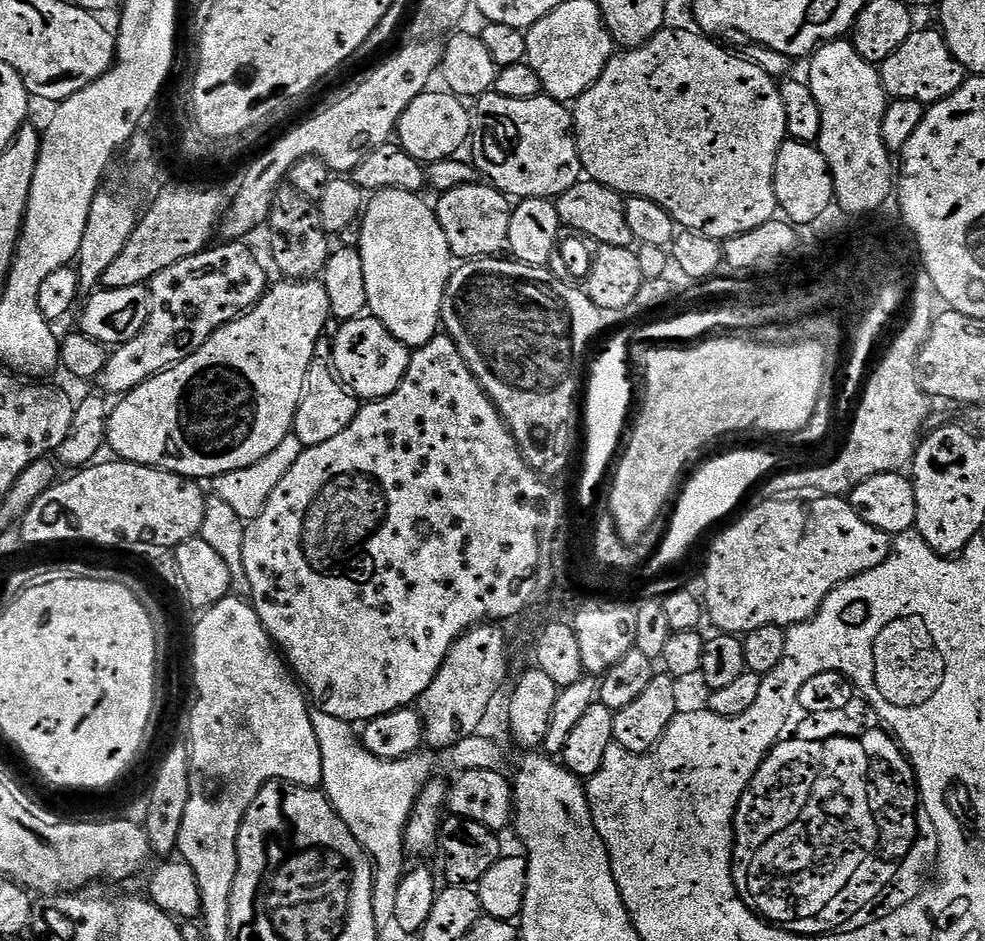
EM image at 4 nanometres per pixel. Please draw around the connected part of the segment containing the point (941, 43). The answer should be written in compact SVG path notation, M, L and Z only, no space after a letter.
M935 27L914 30L890 58L879 65L880 81L884 93L893 100L910 98L910 102L918 102L925 106L936 104L940 100L950 98L957 92L966 79L966 69L950 50L944 33Z

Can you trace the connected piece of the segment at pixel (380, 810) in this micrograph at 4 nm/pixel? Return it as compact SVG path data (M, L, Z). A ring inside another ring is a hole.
M319 710L312 712L311 724L314 726L314 732L322 750L322 778L324 779L322 791L332 804L332 808L342 818L342 822L350 830L350 834L354 834L354 838L368 853L368 859L374 865L372 877L374 918L377 925L391 925L396 919L394 905L398 899L398 886L406 871L404 832L408 829L408 820L412 817L416 800L423 792L425 784L429 783L428 771L431 770L432 764L424 757L424 754L404 756L401 760L378 758L365 746L363 739L358 735L357 729L353 725L342 718L334 718L331 714Z

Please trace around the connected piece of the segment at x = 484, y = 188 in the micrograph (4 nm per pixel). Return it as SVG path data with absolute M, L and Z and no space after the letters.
M477 182L458 186L458 190L445 192L437 200L440 201L435 201L434 211L457 261L496 258L507 249L513 205L500 189L487 182Z

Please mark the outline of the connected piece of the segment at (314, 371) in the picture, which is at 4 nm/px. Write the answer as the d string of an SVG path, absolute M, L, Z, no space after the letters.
M321 338L314 350L310 370L306 374L304 397L300 399L300 405L292 423L292 432L302 441L305 448L317 448L322 446L322 442L330 442L330 438L342 434L342 430L346 430L346 426L354 422L361 407L361 401L349 388L344 387L344 383L336 374L336 367L332 365L331 339Z

